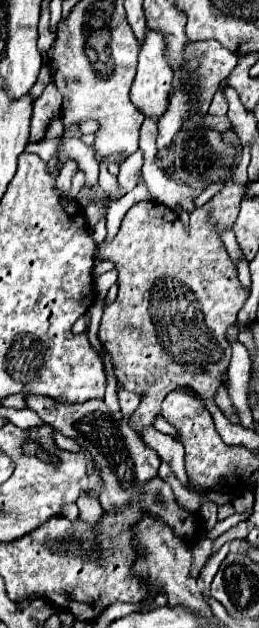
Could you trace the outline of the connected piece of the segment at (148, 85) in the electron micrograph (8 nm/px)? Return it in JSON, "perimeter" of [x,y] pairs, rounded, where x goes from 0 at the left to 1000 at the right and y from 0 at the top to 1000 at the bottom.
{"perimeter":[[[568,46],[568,59],[537,84],[529,123],[506,135],[514,167],[537,167],[537,177],[560,186],[614,193],[614,186],[645,177],[660,132],[668,116],[629,91],[629,59]]]}

